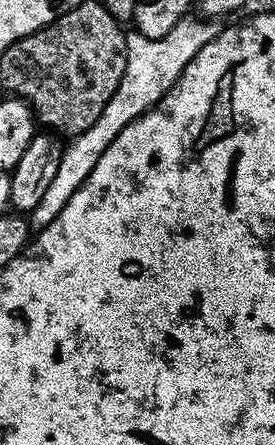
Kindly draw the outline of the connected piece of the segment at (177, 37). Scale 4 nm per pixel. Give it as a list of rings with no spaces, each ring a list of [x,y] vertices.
[[[192,19],[180,20],[178,26],[174,26],[174,30],[166,34],[166,38],[146,38],[135,30],[127,33],[126,74],[122,74],[122,82],[118,90],[114,90],[114,98],[106,102],[106,110],[102,110],[98,122],[94,122],[90,130],[71,137],[63,145],[58,170],[50,181],[50,187],[46,189],[46,195],[39,200],[38,206],[34,206],[30,213],[30,224],[33,229],[42,229],[50,222],[54,222],[54,218],[58,218],[62,206],[70,202],[74,190],[78,190],[78,186],[86,182],[90,170],[94,170],[106,146],[110,146],[110,142],[114,142],[114,138],[122,134],[122,130],[126,130],[130,122],[134,122],[141,114],[155,106],[172,89],[174,82],[178,82],[182,70],[186,70],[186,66],[196,57],[198,50],[202,50],[206,42],[216,37],[218,28],[217,25],[212,25],[215,23],[211,19]]]

